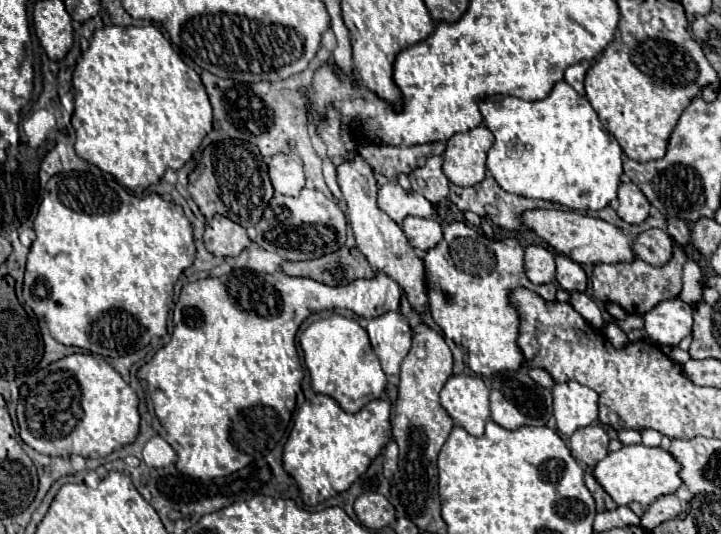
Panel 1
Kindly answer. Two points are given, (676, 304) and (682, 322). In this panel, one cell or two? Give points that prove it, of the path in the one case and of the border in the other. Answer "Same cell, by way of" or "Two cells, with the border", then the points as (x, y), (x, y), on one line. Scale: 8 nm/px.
Same cell, by way of (678, 315)

